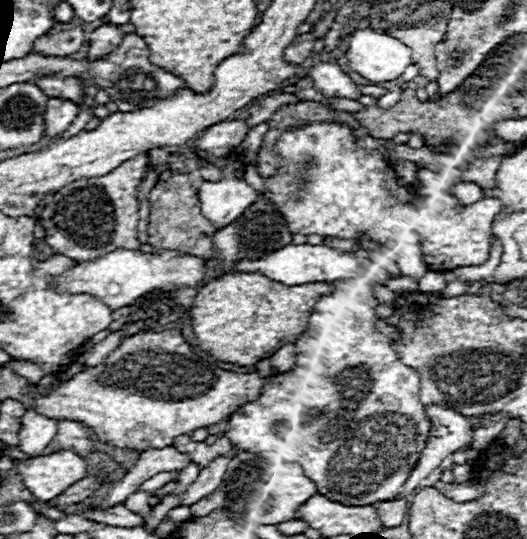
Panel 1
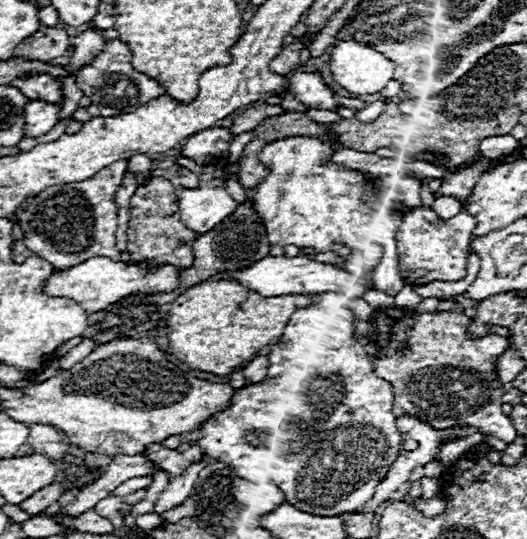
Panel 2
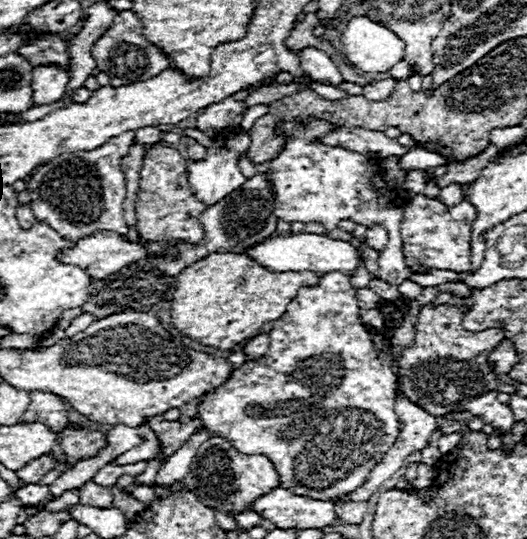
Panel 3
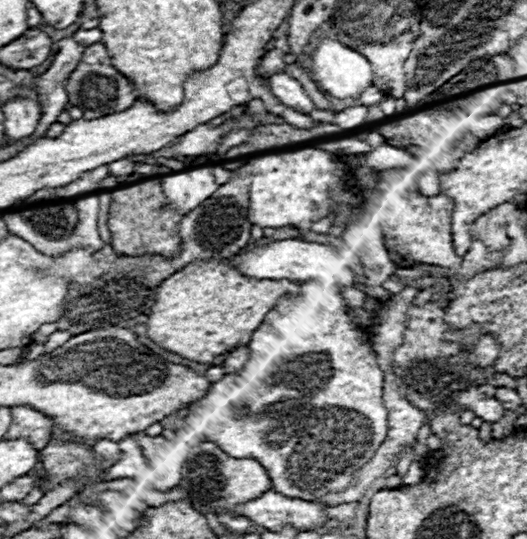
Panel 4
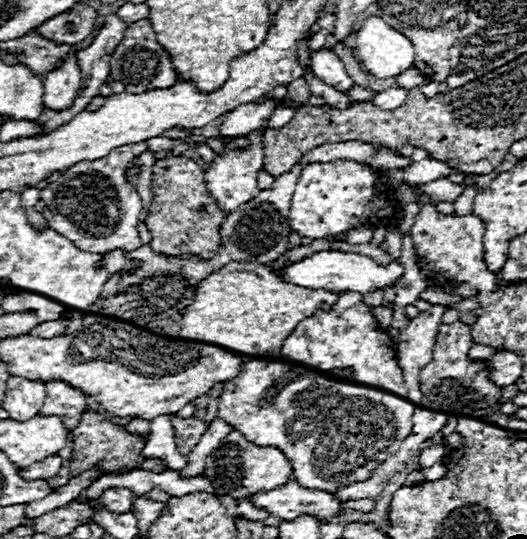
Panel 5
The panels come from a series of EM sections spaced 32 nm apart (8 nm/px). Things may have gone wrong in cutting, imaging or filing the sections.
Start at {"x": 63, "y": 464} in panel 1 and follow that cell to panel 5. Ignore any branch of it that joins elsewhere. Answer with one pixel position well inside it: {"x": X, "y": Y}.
{"x": 25, "y": 443}

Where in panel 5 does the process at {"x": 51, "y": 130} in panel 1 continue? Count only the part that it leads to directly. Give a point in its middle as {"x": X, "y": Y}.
{"x": 61, "y": 88}

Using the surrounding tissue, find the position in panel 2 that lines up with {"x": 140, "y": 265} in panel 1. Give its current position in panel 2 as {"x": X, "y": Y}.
{"x": 118, "y": 271}

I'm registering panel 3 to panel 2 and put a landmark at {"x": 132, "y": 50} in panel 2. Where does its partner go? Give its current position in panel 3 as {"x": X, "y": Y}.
{"x": 145, "y": 21}

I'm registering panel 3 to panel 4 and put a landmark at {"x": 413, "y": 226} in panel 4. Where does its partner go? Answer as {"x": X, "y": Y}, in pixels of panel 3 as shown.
{"x": 432, "y": 234}

